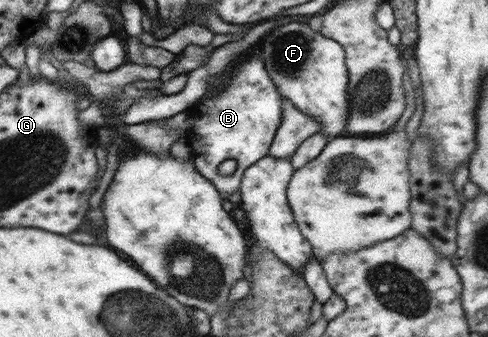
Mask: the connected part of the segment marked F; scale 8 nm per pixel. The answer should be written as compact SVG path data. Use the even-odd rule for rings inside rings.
M294 21L272 30L266 36L260 58L263 59L265 69L282 98L287 98L298 110L304 111L309 117L314 117L321 124L321 132L304 140L288 158L294 170L299 169L314 160L332 136L340 136L340 132L345 130L349 81L345 50L335 40L314 32L307 23Z

